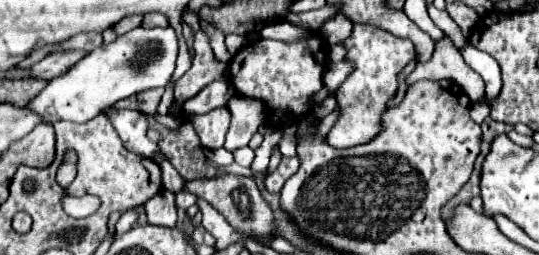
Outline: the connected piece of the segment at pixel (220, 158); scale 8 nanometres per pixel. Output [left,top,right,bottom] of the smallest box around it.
[201,146,234,166]

